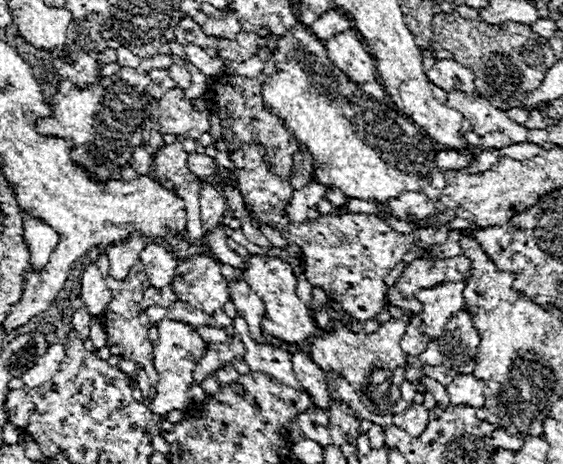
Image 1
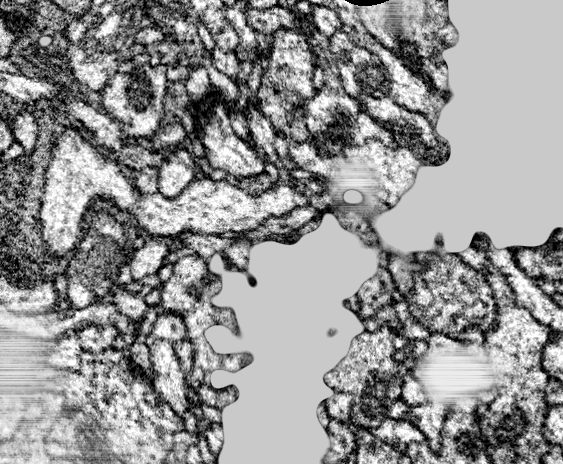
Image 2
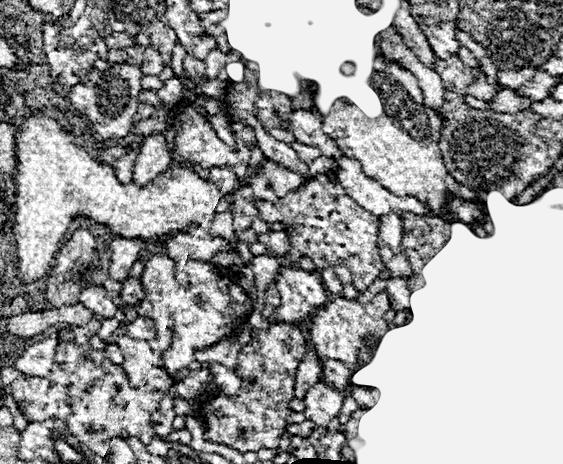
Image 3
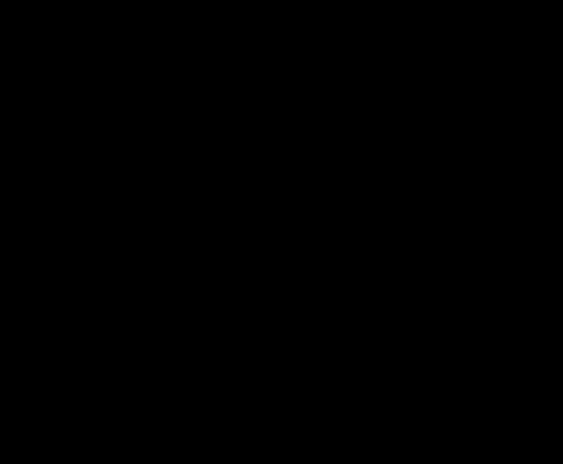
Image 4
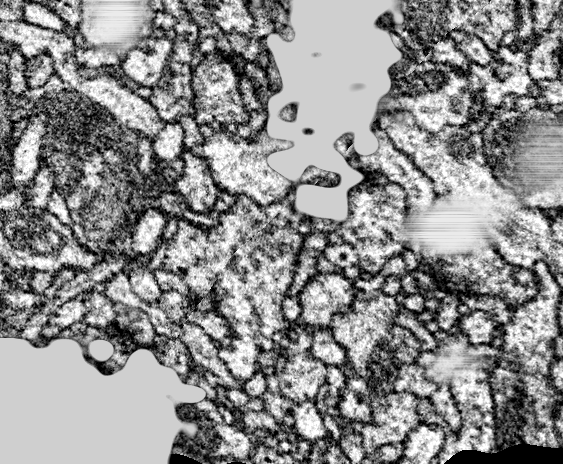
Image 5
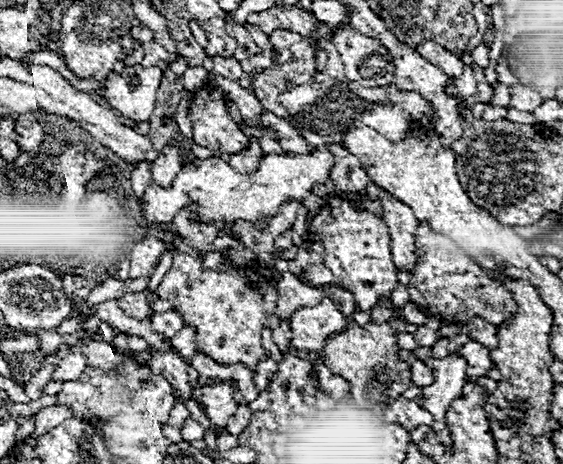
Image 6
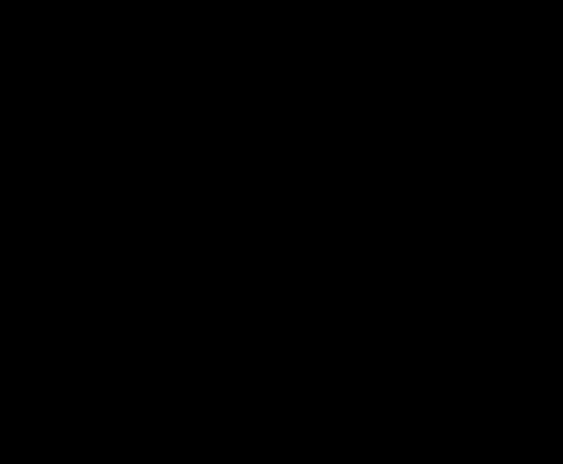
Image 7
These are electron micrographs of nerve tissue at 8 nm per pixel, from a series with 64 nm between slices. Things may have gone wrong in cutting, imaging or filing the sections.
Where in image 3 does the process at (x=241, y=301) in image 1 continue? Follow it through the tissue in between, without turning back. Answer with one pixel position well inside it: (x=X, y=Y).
(x=271, y=299)

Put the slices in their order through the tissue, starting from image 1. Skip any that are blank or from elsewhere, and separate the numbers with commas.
1, 3, 2, 6, 5

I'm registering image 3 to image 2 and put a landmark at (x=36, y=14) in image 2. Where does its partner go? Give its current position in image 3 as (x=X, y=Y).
(x=7, y=5)

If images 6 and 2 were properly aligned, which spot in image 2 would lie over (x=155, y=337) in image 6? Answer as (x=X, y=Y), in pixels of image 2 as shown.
(x=156, y=348)

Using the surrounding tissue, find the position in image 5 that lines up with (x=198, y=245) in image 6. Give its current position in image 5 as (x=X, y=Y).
(x=201, y=219)

